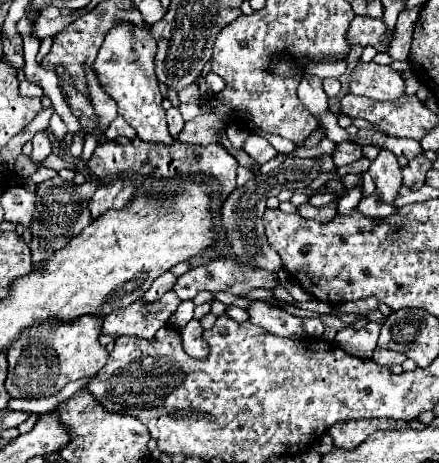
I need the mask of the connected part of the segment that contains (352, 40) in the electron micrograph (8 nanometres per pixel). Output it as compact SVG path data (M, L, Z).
M355 17L347 29L347 41L349 47L361 45L361 47L375 47L377 53L385 53L391 45L393 31L385 27L383 19L373 17Z

